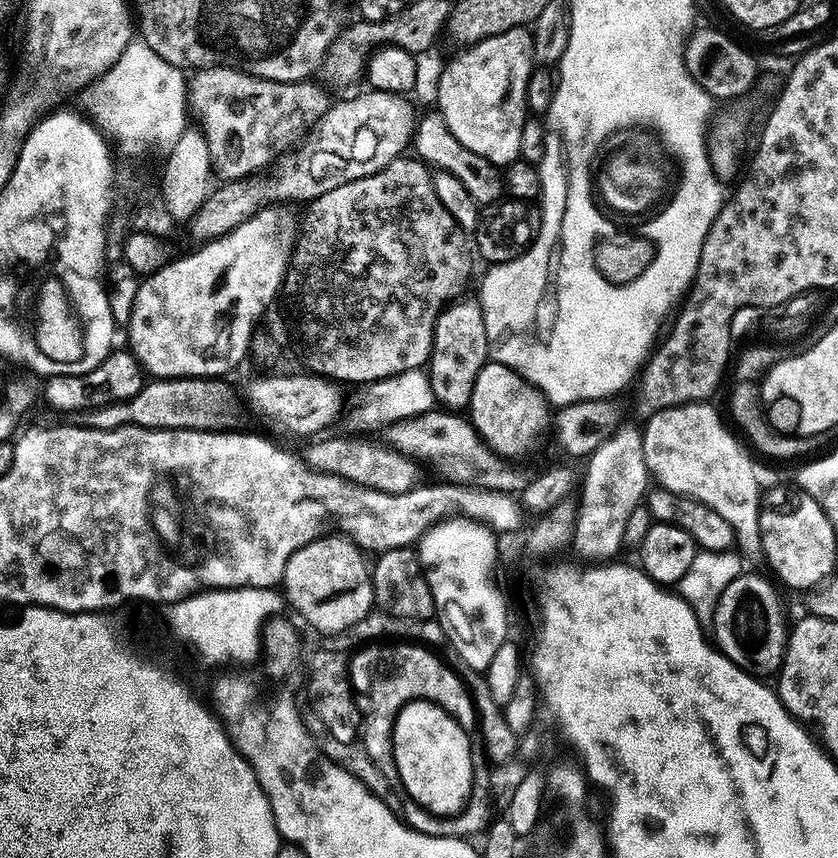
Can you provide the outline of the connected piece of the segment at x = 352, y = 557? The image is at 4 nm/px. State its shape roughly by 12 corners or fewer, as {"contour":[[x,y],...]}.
{"contour":[[321,534],[286,562],[282,592],[316,634],[373,611],[370,560]]}

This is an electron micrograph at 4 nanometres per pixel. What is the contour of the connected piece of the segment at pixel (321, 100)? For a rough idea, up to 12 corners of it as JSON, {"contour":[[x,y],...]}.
{"contour":[[201,68],[190,108],[215,175],[252,178],[330,107],[308,80]]}

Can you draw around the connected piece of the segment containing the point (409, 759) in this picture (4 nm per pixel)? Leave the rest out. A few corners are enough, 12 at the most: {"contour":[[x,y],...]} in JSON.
{"contour":[[412,700],[392,727],[404,791],[435,816],[464,809],[469,733]]}

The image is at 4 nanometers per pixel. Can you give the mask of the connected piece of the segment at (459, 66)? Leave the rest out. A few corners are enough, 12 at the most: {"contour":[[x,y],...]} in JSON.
{"contour":[[527,27],[467,45],[440,76],[450,132],[491,164],[521,159]]}

